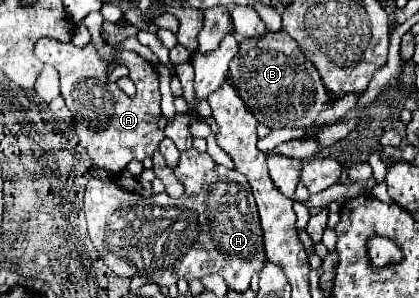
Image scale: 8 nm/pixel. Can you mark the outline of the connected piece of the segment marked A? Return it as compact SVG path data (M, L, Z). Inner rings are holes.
M49 38L37 42L35 54L41 62L55 66L55 70L59 72L61 96L65 98L65 104L73 114L73 128L77 128L79 140L91 156L93 164L101 166L107 172L119 172L131 160L145 160L157 152L159 142L165 138L157 126L161 118L159 78L157 70L145 58L141 58L137 52L119 50L112 60L105 61L91 44L85 48L75 48L73 44L61 44ZM115 62L129 69L128 76L137 86L133 98L129 98L115 82L109 80L107 69ZM149 86L151 94L145 92ZM101 94L105 94L105 102L101 102ZM99 102L101 108L109 110L99 110Z

